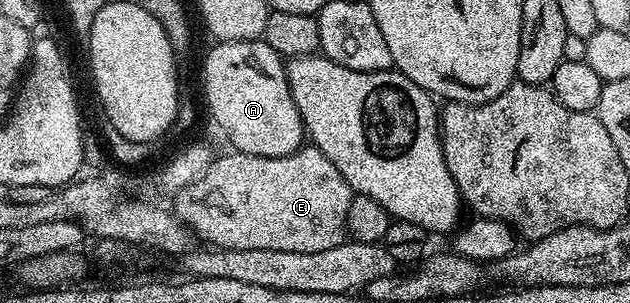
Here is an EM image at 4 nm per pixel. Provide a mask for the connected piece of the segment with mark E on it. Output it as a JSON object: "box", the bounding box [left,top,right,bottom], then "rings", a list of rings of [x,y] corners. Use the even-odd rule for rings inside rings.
{"box":[171,144,354,252],"rings":[[[305,144],[295,153],[287,156],[255,156],[254,154],[240,152],[228,153],[223,155],[222,158],[221,155],[214,157],[213,162],[207,168],[207,172],[203,172],[203,176],[199,176],[199,180],[195,180],[187,188],[176,191],[174,198],[177,199],[174,200],[173,206],[171,205],[172,213],[176,214],[183,224],[191,227],[202,243],[219,250],[279,248],[279,252],[327,252],[327,248],[335,248],[340,242],[346,241],[347,208],[351,208],[351,200],[354,196],[353,189],[347,184],[347,180],[343,180],[343,176],[339,176],[339,168],[335,168],[335,164],[331,164],[331,160],[327,160],[327,156],[323,156],[323,152],[319,147]]]}

